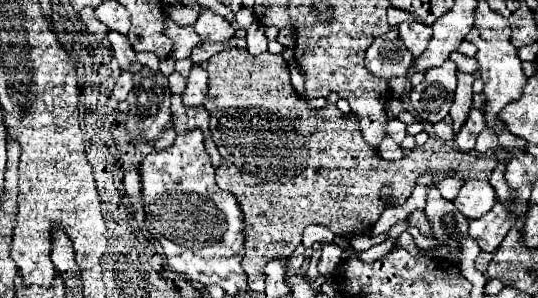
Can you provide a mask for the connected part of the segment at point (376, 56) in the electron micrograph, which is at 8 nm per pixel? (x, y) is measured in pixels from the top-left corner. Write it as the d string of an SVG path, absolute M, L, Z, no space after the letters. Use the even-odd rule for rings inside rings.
M391 28L387 34L375 38L375 42L365 52L365 66L379 78L407 76L413 64L413 56L405 50L397 28Z

